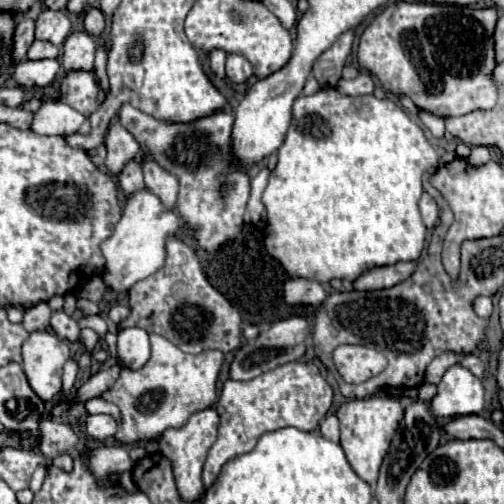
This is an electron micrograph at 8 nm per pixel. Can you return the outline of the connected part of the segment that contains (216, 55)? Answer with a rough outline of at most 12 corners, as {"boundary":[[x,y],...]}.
{"boundary":[[216,48],[210,52],[212,72],[224,76],[226,52]]}

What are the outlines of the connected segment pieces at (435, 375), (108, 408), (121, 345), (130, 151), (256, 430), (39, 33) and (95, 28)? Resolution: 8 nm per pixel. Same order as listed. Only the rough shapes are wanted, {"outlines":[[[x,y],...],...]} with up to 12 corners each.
{"outlines":[[[442,352],[428,364],[428,384],[438,384],[442,374],[458,362],[454,352]],[[100,398],[88,400],[86,410],[90,414],[110,414],[120,420],[116,404],[104,404]],[[118,332],[118,360],[140,370],[150,358],[148,332]],[[118,118],[106,132],[106,166],[118,174],[140,144]],[[290,362],[226,380],[218,440],[202,482],[262,434],[318,428],[332,388],[318,366]],[[44,10],[36,18],[36,40],[62,46],[72,34],[64,10]],[[98,8],[88,10],[84,30],[96,38],[106,32],[106,18]]]}

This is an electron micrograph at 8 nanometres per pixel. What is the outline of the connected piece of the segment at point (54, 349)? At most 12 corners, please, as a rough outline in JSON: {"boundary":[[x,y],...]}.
{"boundary":[[32,332],[22,346],[24,372],[44,400],[60,392],[68,342]]}

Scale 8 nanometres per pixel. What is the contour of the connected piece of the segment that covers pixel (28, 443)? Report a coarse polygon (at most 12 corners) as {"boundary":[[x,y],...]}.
{"boundary":[[40,422],[40,438],[18,432],[20,446],[38,448],[48,458],[68,452],[72,458],[86,446],[62,422]]}

